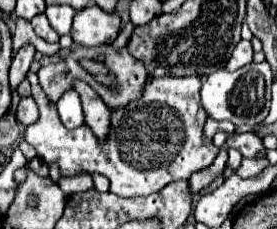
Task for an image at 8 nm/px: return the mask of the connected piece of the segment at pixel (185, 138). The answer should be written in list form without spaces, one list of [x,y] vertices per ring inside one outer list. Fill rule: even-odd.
[[[29,71],[27,77],[39,107],[39,119],[25,129],[25,141],[37,149],[47,165],[59,165],[61,177],[101,173],[111,181],[111,193],[129,199],[151,195],[173,181],[189,179],[195,171],[209,167],[219,153],[219,147],[203,135],[207,113],[199,99],[199,75],[151,79],[141,99],[129,103],[125,109],[111,111],[111,133],[105,143],[99,143],[87,125],[73,131],[65,129],[55,105],[41,89],[37,73]]]

